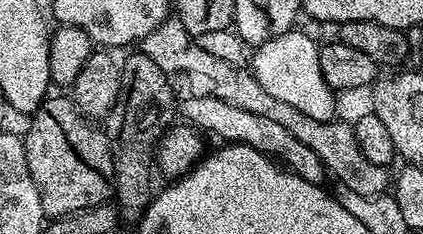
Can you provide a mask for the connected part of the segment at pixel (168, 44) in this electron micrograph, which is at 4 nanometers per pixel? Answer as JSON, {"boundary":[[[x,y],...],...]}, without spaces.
{"boundary":[[[168,17],[167,21],[161,23],[156,30],[149,32],[149,36],[145,36],[142,40],[141,50],[142,53],[149,56],[149,60],[153,60],[153,64],[157,64],[157,68],[161,68],[161,72],[165,72],[165,76],[176,95],[188,98],[213,96],[217,100],[225,100],[225,104],[233,104],[237,108],[242,108],[245,112],[253,112],[257,116],[266,116],[267,119],[273,120],[276,124],[281,124],[281,128],[293,132],[293,136],[297,136],[297,140],[301,140],[301,144],[309,144],[309,148],[313,148],[313,152],[317,152],[317,156],[321,156],[328,175],[332,179],[336,178],[337,181],[343,182],[339,184],[342,184],[346,189],[361,192],[361,196],[377,196],[378,194],[388,193],[393,182],[392,171],[381,164],[373,164],[373,160],[369,160],[365,156],[365,152],[361,152],[361,144],[357,144],[355,128],[350,121],[330,120],[322,122],[315,120],[303,112],[299,112],[292,105],[269,96],[269,93],[261,88],[261,84],[255,79],[250,69],[243,66],[231,66],[225,60],[221,60],[221,56],[213,56],[213,52],[209,52],[206,46],[201,46],[198,41],[193,40],[192,35],[188,34],[186,28],[180,24],[178,17]]]}

